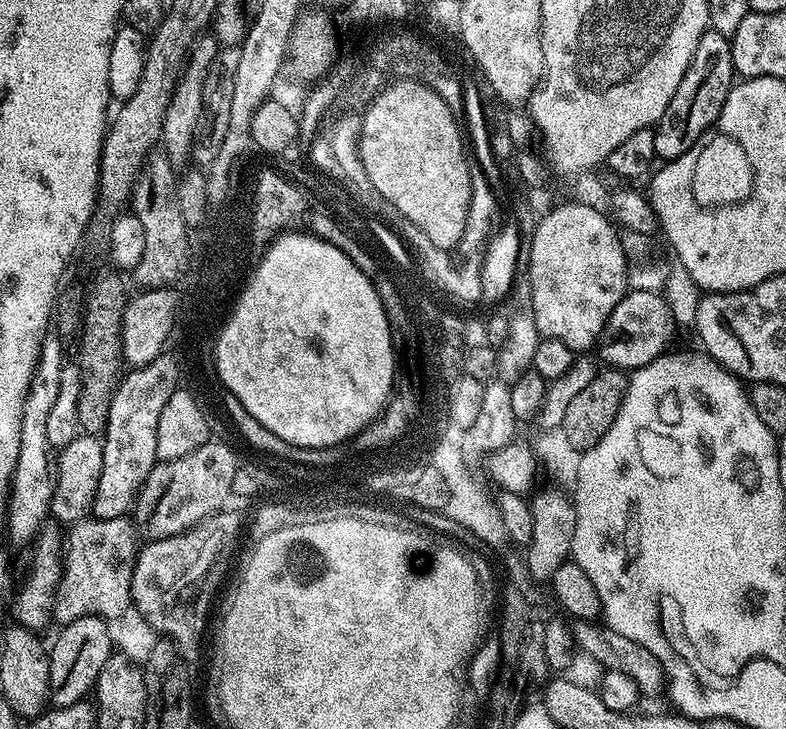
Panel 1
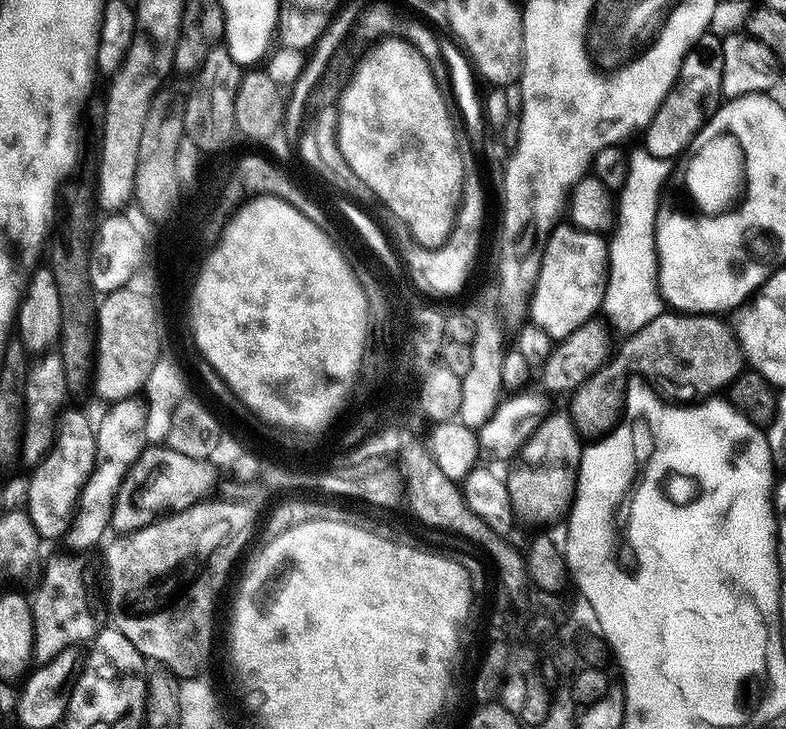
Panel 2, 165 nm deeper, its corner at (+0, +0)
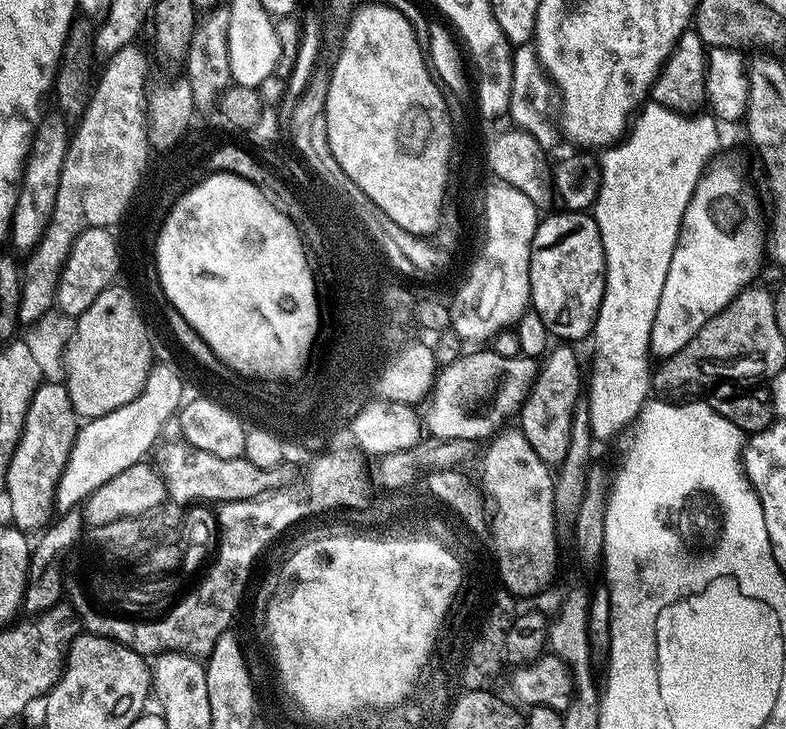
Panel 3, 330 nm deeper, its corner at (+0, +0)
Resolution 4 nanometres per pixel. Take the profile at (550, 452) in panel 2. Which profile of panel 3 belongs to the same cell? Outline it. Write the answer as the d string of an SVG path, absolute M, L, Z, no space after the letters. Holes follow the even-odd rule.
M556 347L543 357L536 373L536 381L533 382L528 397L520 405L518 413L519 431L524 433L526 442L534 448L534 454L538 454L538 458L549 466L559 466L566 458L572 416L582 396L582 372L580 376L580 364L576 361L575 354L568 349L571 347Z

